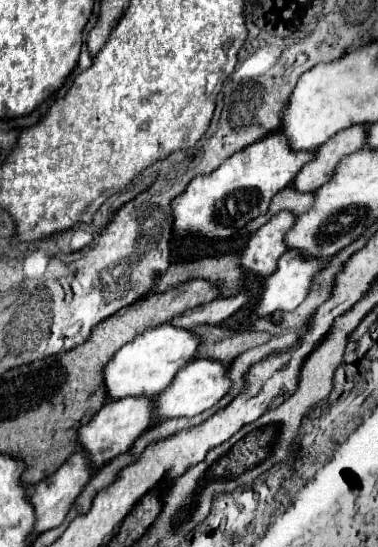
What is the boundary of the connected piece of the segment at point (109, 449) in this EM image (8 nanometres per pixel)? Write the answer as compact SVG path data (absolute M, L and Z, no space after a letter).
M152 395L124 397L106 403L102 411L98 411L94 419L78 431L78 439L86 453L90 455L92 465L96 469L102 469L106 463L110 463L110 459L128 451L134 445L134 441L146 431L146 427L152 425L154 425L154 397Z

